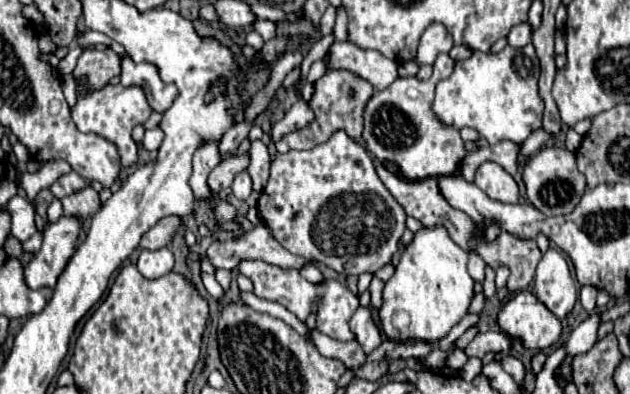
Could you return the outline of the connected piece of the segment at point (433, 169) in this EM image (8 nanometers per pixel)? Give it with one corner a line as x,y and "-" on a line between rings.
439,53
433,65
433,77
421,81
417,77
399,77
383,91
375,91
365,107
365,129
363,139
367,141
367,151
379,161
393,161
401,167
401,173
411,179
427,179
453,175
467,155
459,129
445,125
435,119
431,103
435,97
435,87
441,79
447,79
455,67
455,59
447,53

